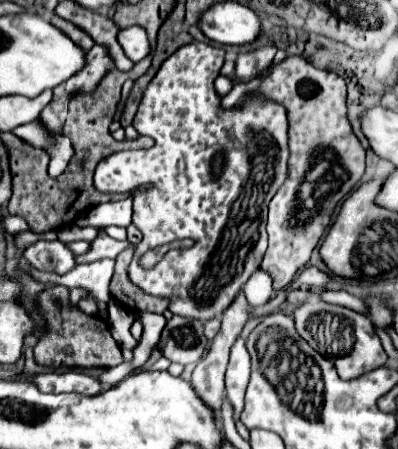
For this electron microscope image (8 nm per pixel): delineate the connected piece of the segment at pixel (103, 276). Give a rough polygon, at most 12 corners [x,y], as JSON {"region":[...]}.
{"region":[[114,260],[82,264],[64,276],[22,268],[40,282],[86,290],[78,310],[96,316],[98,304],[108,302]]}

